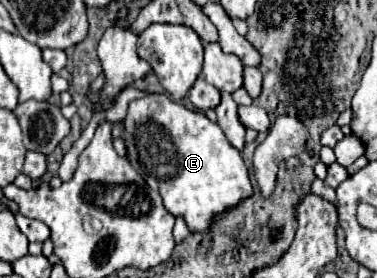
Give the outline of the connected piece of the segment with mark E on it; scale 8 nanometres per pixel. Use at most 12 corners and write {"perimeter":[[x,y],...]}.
{"perimeter":[[168,95],[130,103],[130,165],[192,233],[254,193],[242,153]]}

